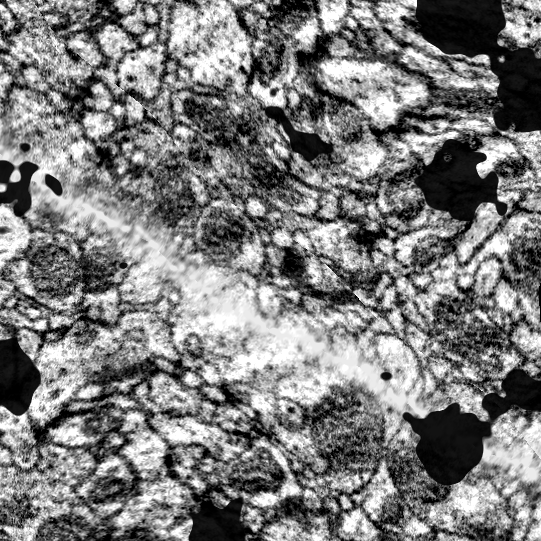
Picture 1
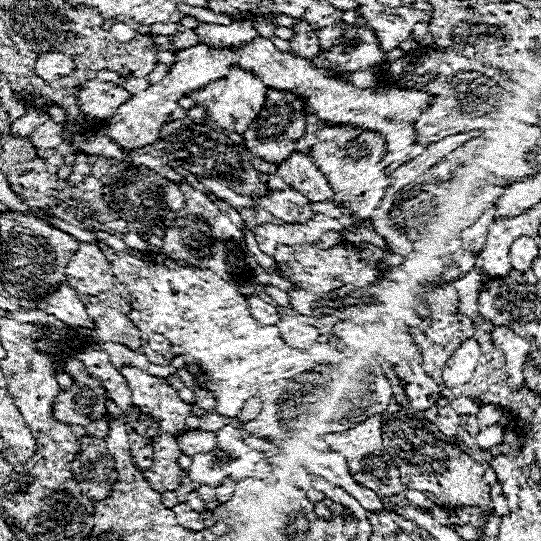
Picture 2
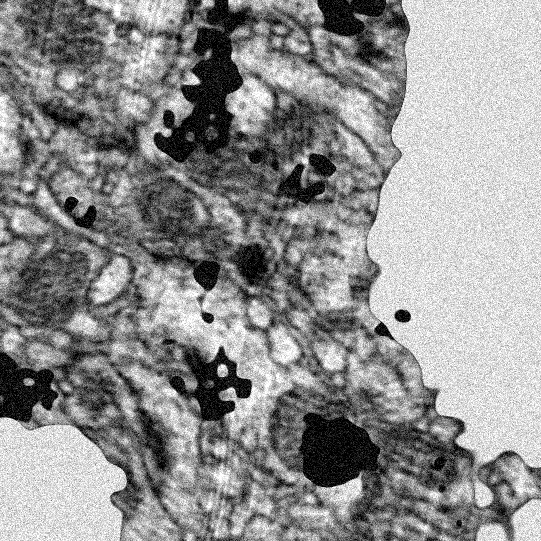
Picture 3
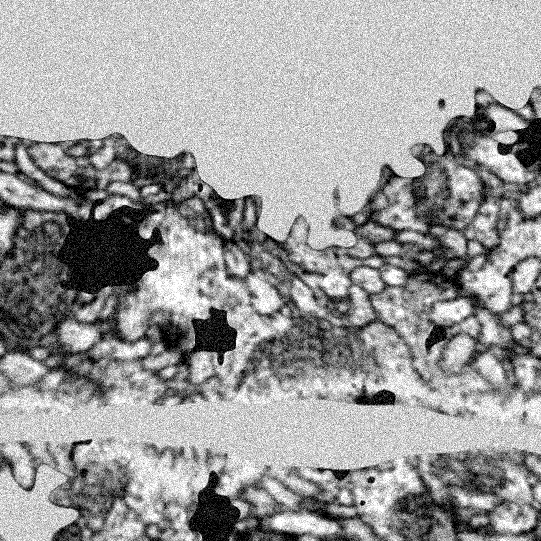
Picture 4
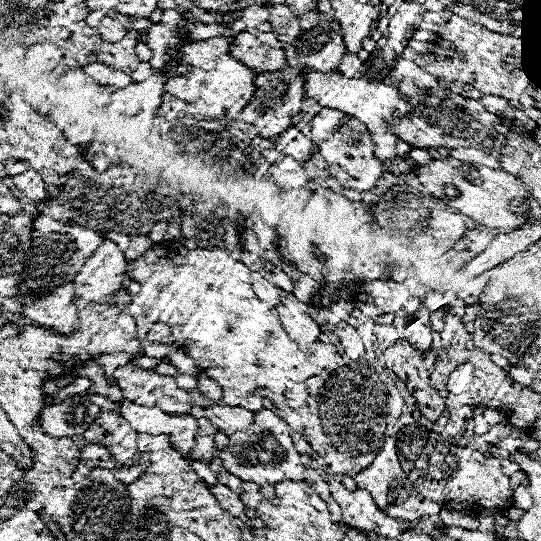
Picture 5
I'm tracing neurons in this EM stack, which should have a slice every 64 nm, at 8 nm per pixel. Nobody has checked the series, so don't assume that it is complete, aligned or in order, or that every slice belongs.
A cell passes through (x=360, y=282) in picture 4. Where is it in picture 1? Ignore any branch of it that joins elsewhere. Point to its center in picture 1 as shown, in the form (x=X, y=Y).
(x=404, y=368)

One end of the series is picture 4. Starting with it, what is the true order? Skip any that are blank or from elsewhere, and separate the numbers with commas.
4, 3, 2, 5, 1

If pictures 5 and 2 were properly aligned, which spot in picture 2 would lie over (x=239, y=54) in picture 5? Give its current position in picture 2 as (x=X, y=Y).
(x=257, y=61)

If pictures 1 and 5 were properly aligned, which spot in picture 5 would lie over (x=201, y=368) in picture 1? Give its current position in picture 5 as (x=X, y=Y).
(x=171, y=356)

